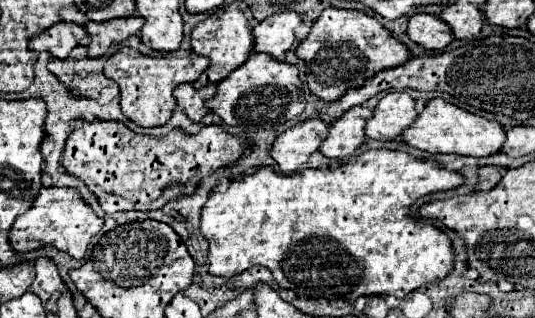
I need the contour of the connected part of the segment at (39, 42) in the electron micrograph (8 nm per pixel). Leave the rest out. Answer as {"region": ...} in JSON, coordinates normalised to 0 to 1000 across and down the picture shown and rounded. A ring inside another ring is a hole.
{"region":[[[110,66],[99,85],[92,85],[88,97],[65,110],[54,129],[54,154],[58,160],[88,160],[92,173],[99,173],[107,186],[125,186],[129,160],[136,148],[144,148],[155,116],[163,116],[159,85]]]}

